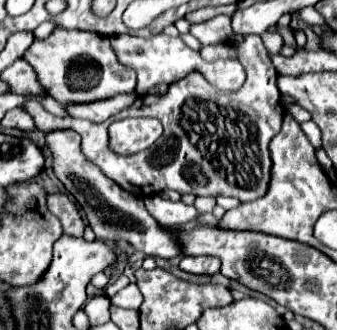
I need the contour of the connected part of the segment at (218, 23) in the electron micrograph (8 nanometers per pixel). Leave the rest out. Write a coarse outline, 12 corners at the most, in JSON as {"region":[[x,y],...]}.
{"region":[[215,16],[193,24],[191,34],[203,44],[227,42],[231,18]]}

